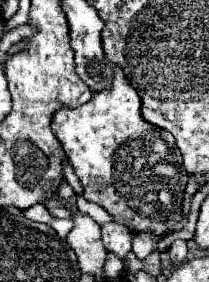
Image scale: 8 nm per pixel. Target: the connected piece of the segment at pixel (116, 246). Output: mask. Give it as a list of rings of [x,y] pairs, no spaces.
[[[105,223],[101,225],[101,233],[105,249],[115,253],[121,261],[125,261],[125,257],[131,253],[131,239],[133,239],[129,229],[119,223]]]

